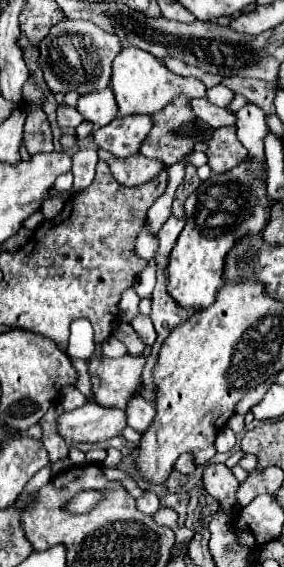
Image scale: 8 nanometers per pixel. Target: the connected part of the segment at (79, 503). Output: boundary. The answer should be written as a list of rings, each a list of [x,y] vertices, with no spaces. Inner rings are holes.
[[[83,491],[79,497],[73,499],[69,509],[73,513],[83,513],[83,511],[91,511],[93,505],[97,505],[97,503],[99,503],[99,491]]]

